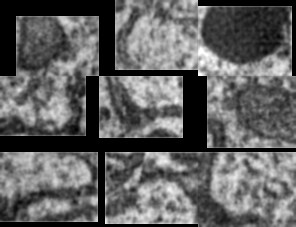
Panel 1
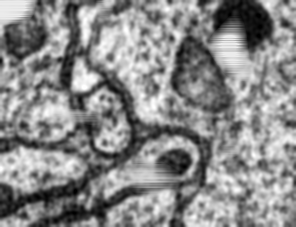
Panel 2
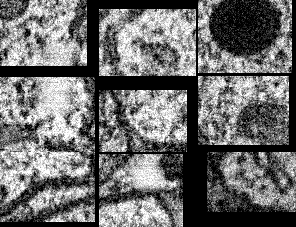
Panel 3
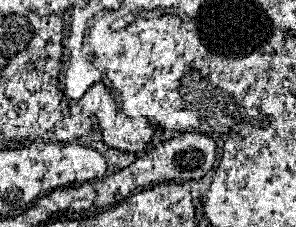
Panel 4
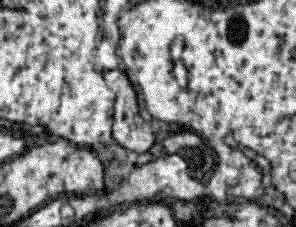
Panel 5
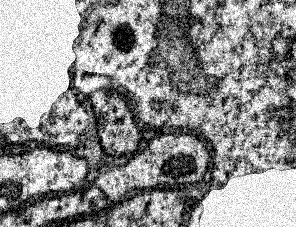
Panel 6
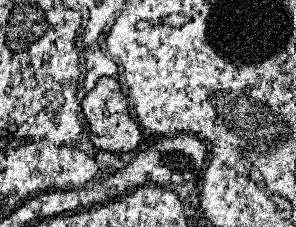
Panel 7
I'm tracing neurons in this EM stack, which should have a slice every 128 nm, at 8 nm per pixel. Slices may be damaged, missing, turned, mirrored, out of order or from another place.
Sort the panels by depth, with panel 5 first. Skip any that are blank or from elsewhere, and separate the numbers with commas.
5, 3, 1, 7, 4, 2, 6

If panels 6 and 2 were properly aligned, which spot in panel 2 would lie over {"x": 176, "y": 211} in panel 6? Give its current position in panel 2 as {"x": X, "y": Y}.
{"x": 165, "y": 210}

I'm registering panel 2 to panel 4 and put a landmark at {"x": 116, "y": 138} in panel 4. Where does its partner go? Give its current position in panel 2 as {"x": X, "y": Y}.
{"x": 104, "y": 140}

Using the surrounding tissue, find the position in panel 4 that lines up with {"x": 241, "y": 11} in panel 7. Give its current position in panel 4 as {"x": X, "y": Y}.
{"x": 229, "y": 13}

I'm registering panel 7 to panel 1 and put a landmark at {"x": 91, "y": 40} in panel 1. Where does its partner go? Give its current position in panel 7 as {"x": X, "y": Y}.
{"x": 75, "y": 15}

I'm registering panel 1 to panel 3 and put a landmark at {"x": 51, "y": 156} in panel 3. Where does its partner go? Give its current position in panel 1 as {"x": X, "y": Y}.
{"x": 53, "y": 166}

